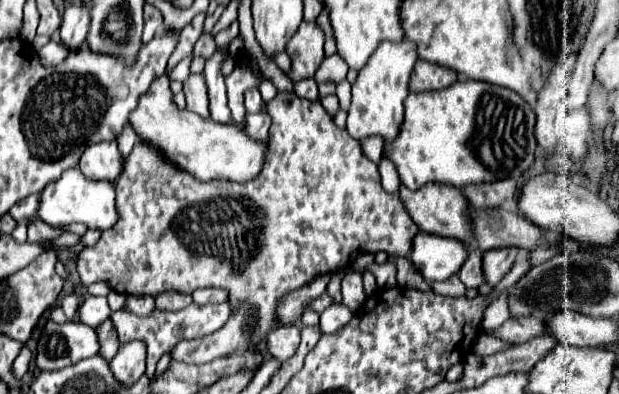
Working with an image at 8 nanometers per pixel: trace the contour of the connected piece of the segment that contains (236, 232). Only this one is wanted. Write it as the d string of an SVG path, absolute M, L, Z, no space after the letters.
M278 93L270 103L268 103L268 115L272 117L272 127L268 133L268 153L266 153L266 161L262 171L244 183L236 183L236 181L196 181L190 175L180 175L180 171L172 171L172 167L168 167L168 163L160 163L160 155L156 155L156 151L152 151L152 147L144 147L144 143L138 143L132 153L128 155L128 163L124 165L122 175L116 181L116 211L118 211L118 221L114 227L110 227L108 231L102 233L100 241L94 247L86 247L80 255L78 255L78 275L80 275L80 283L84 287L96 283L96 281L106 281L116 293L128 293L128 295L152 295L156 297L156 293L164 293L164 291L178 291L178 293L192 294L195 289L206 287L222 287L230 291L230 301L232 307L238 307L238 311L234 311L234 325L230 327L222 327L218 331L199 339L180 341L174 351L172 351L172 359L174 361L184 361L184 363L210 363L218 357L226 357L230 353L236 351L244 351L250 345L258 345L264 341L264 337L268 335L268 331L274 329L276 325L276 303L280 301L282 295L286 295L288 291L294 291L298 287L302 287L304 283L308 283L314 277L338 271L338 269L346 269L348 265L354 263L354 259L358 255L364 253L378 253L378 251L386 251L392 259L398 257L408 257L412 251L412 241L416 237L416 233L420 231L416 227L416 223L412 223L410 215L406 213L398 193L386 193L380 185L380 173L376 163L372 163L360 149L360 141L352 139L346 131L338 129L334 125L334 119L324 111L324 107L320 105L320 101L316 103L308 103L306 99L300 99L294 93Z

